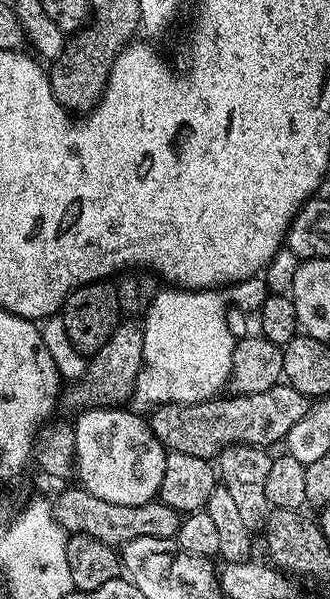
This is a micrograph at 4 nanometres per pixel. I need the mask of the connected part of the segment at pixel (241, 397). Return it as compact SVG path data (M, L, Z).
M280 382L265 390L263 392L258 392L257 394L229 394L229 397L218 396L216 398L203 398L195 403L177 403L177 452L183 452L184 455L189 456L199 456L200 458L214 459L218 457L222 451L224 451L229 446L236 445L246 445L246 446L259 446L262 448L271 448L272 445L277 443L282 443L285 439L287 432L290 431L290 428L294 427L295 424L299 422L305 416L311 407L311 400L306 397L305 394L299 392L295 388L291 388L288 383Z

